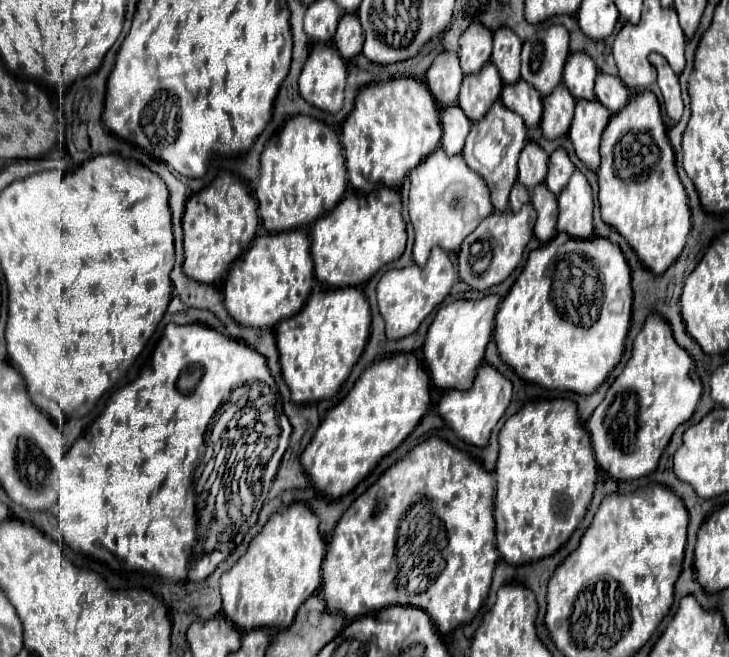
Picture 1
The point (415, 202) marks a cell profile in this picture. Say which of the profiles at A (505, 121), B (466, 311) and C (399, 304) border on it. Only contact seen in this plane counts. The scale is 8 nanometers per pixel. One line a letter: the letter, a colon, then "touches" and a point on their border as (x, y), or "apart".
A: touches (481, 177)
B: apart
C: touches (428, 256)

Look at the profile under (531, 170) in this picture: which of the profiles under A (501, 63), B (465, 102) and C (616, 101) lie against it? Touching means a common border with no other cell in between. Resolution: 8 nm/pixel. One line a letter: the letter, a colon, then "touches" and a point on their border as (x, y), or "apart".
A: apart
B: apart
C: apart

